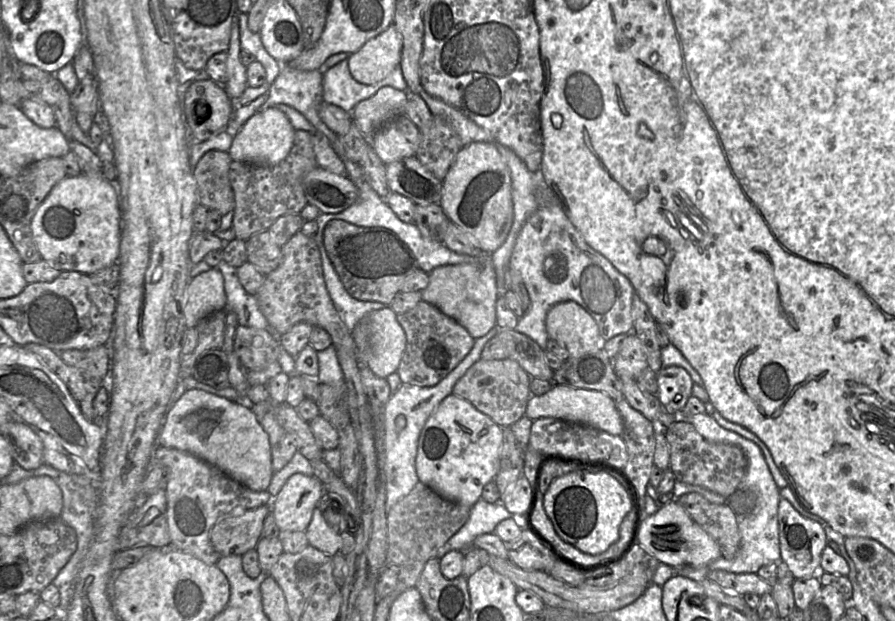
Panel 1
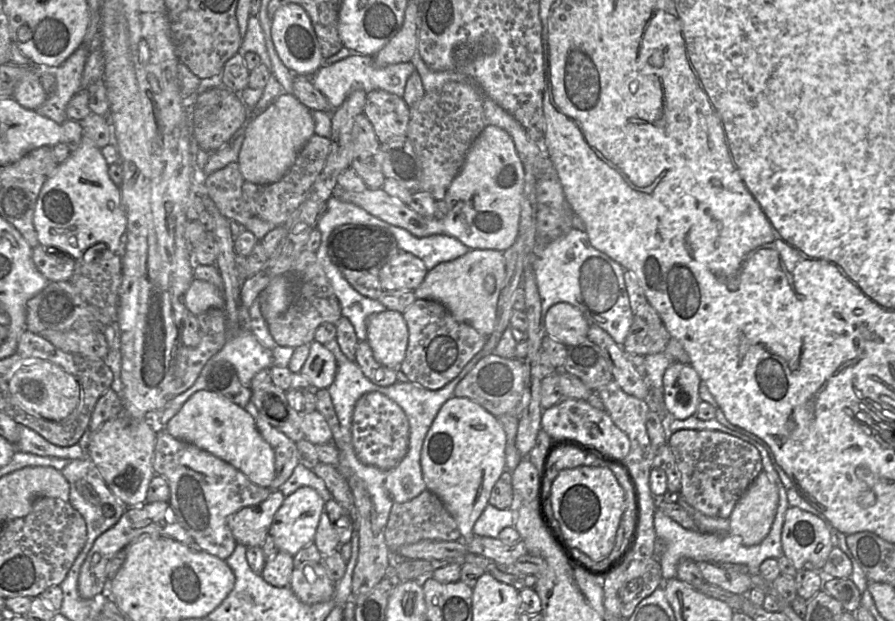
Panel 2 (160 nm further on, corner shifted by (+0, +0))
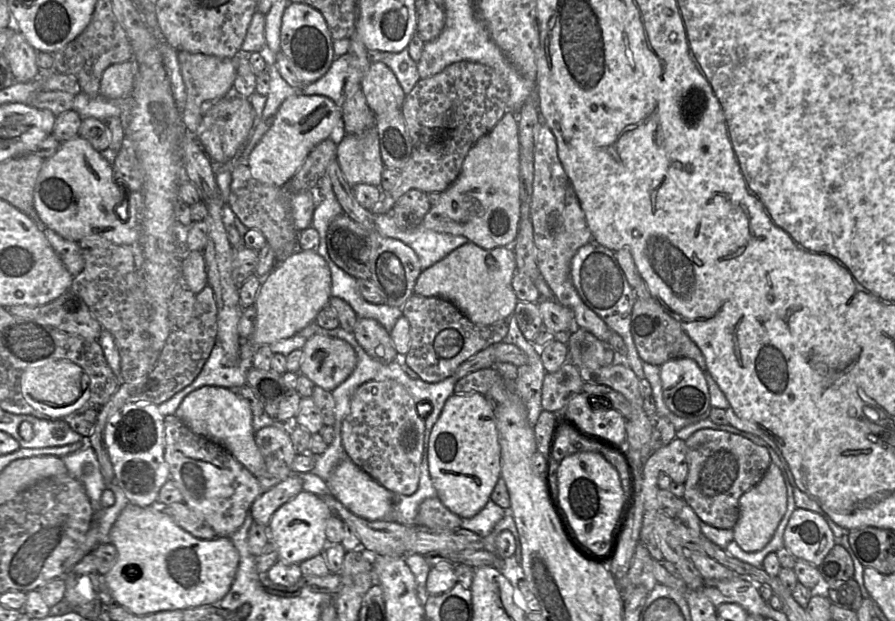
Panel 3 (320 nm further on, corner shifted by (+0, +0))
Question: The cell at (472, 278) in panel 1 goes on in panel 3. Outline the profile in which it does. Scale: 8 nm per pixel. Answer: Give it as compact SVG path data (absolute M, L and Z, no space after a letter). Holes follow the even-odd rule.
M469 241L423 270L416 281L414 293L444 298L452 302L473 323L488 326L498 321L507 321L513 315L519 302L512 288L516 271L515 253L511 246L486 250ZM488 257L493 258L492 268L486 263Z

